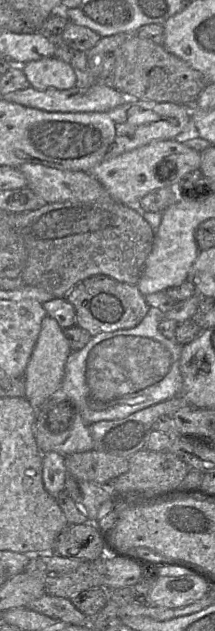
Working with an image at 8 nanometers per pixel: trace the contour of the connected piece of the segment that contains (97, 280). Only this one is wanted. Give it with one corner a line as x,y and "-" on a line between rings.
94,275
83,280
64,298
74,306
76,325
92,337
101,333
134,328
144,319
150,308
137,285
119,282
106,275

